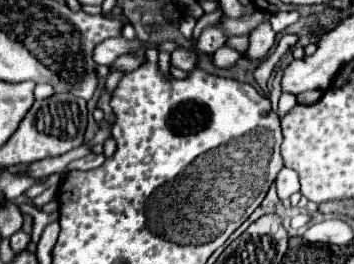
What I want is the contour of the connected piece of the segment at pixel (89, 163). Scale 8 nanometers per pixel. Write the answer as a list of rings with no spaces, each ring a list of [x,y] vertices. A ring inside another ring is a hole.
[[[88,153],[86,157],[82,157],[82,159],[76,159],[76,161],[72,161],[64,171],[62,171],[62,177],[66,175],[66,171],[70,171],[70,169],[96,169],[96,167],[100,167],[102,163],[104,163],[104,155],[100,153],[100,155],[94,155],[94,153]]]

